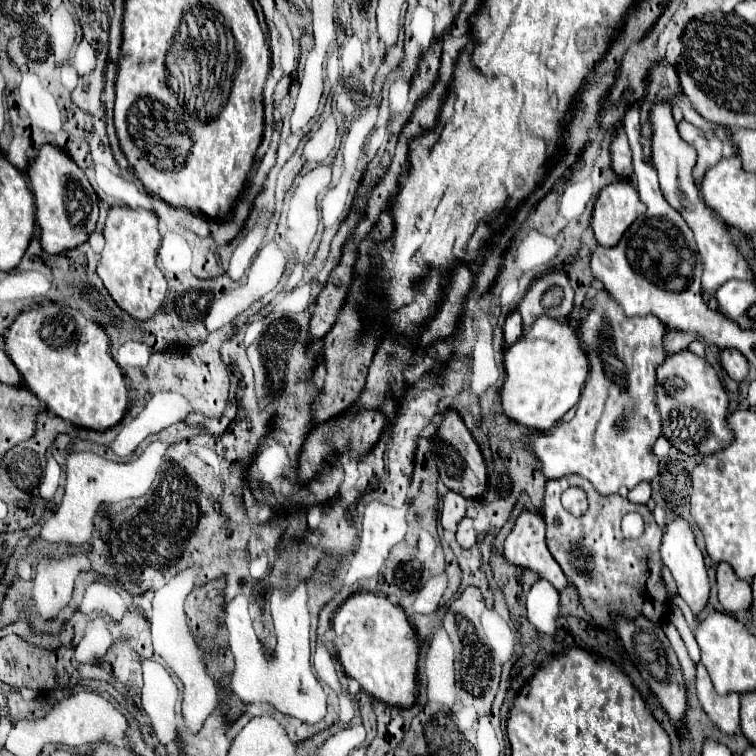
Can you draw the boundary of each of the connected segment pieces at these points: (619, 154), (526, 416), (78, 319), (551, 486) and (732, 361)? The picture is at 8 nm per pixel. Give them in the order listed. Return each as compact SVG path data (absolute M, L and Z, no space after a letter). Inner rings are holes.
M622 128L618 130L616 138L612 140L610 152L612 152L612 170L620 178L628 180L632 176L632 154L630 154L630 146L628 146L628 140L626 140L626 134L622 132Z
M542 314L524 336L506 350L506 382L500 390L504 412L530 430L552 428L580 400L588 376L588 356L576 328L566 320Z
M50 302L34 310L22 312L6 332L6 354L20 370L26 388L34 392L38 400L46 404L48 410L56 412L60 418L72 422L74 426L90 428L90 430L108 430L116 426L128 412L130 400L124 382L124 372L120 370L120 366L114 362L110 354L108 334L100 324L84 318L78 310L70 306L60 306Z
M562 478L546 482L544 498L544 522L546 522L546 544L554 560L560 564L566 578L576 586L580 604L584 610L600 624L604 630L614 630L616 616L636 618L646 616L650 622L664 622L670 614L670 600L662 586L662 560L660 542L662 530L654 522L652 512L642 504L632 504L626 498L602 496L586 478ZM580 486L588 496L588 510L584 516L576 518L566 512L560 504L560 494L570 488ZM640 512L644 518L644 534L640 542L626 542L620 530L624 514ZM650 572L650 590L648 588Z
M728 348L728 350L722 350L720 356L722 356L722 366L724 366L724 370L728 372L728 376L732 380L736 380L736 382L746 380L746 376L748 376L748 360L738 350Z

